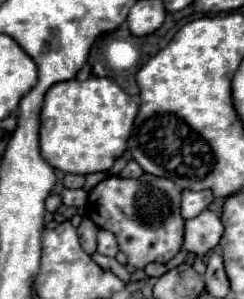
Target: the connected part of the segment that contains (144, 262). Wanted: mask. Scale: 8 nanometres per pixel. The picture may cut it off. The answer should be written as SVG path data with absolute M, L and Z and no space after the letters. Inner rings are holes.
M143 173L139 179L121 179L117 175L107 177L101 181L87 199L85 215L101 229L111 231L117 237L119 249L127 255L129 265L137 269L145 269L149 263L169 263L183 247L183 233L185 233L185 219L181 217L181 191L171 179L161 179L149 173Z

